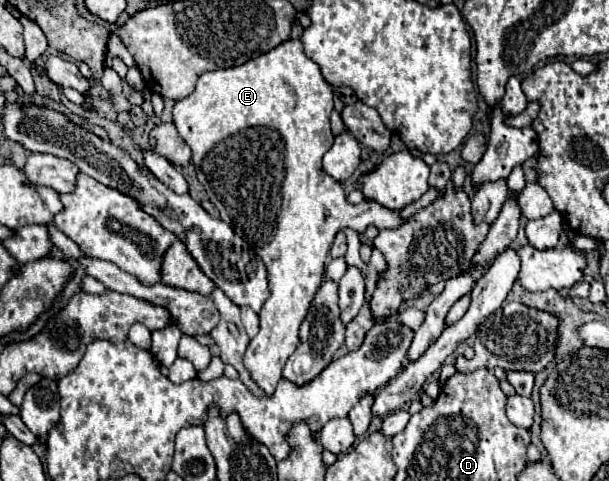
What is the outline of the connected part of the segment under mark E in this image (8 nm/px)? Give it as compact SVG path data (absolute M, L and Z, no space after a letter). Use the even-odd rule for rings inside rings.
M288 39L240 67L204 73L198 79L196 89L188 97L176 101L172 109L172 123L192 149L196 177L206 189L208 199L218 209L220 219L254 249L268 269L272 295L260 311L260 331L244 353L246 369L266 395L278 385L284 363L300 343L298 329L322 283L334 235L348 225L354 225L354 231L362 233L370 225L376 229L398 229L408 221L400 217L400 211L382 207L376 201L362 201L358 205L348 203L340 183L322 171L322 155L330 149L330 143L334 143L330 131L330 113L334 109L332 97L332 87L324 81L320 67L304 55L302 43L298 39Z

